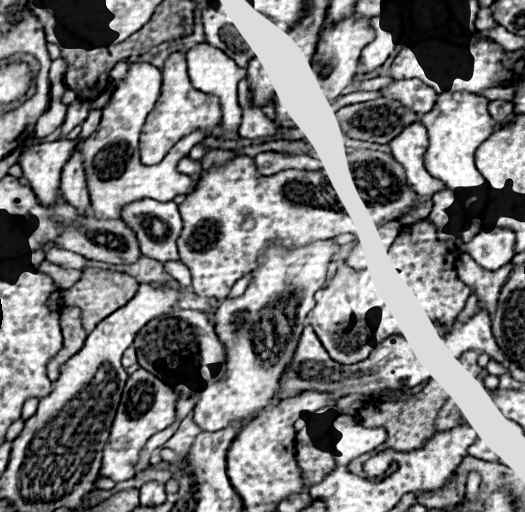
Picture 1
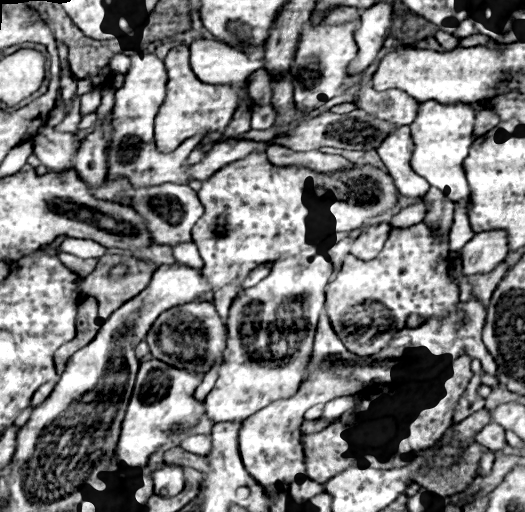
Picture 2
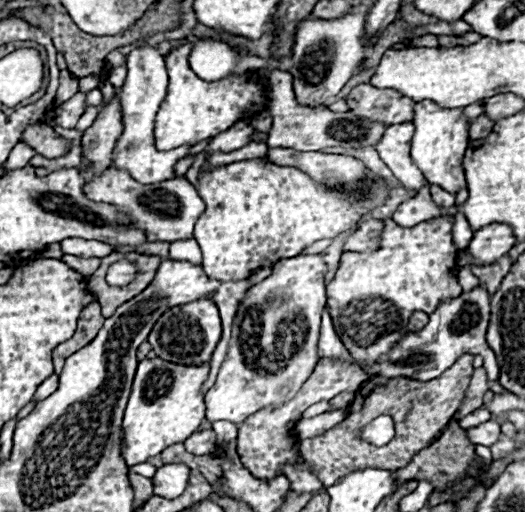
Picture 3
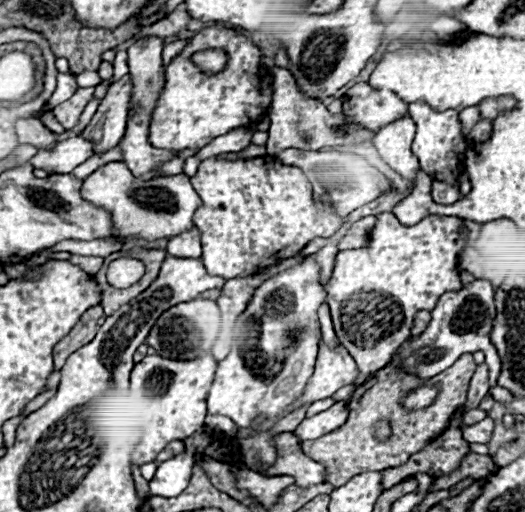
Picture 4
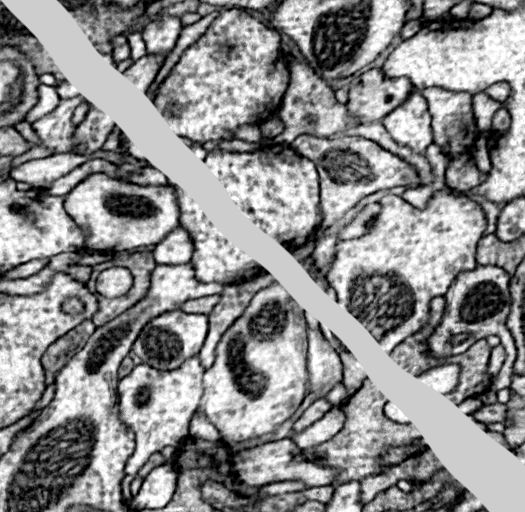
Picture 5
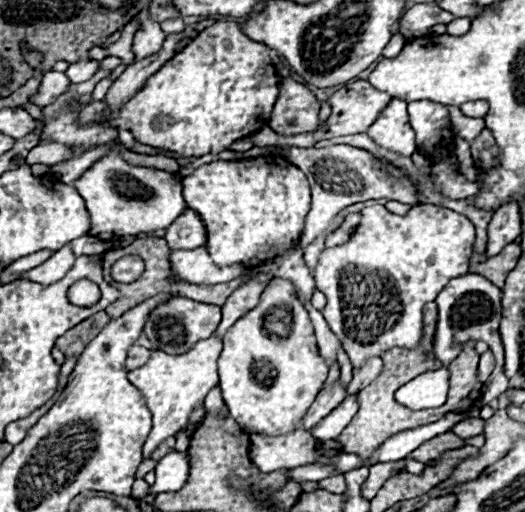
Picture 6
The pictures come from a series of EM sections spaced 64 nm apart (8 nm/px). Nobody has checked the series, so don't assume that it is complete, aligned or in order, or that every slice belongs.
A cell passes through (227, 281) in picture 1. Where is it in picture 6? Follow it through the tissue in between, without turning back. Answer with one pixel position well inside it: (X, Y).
(251, 209)

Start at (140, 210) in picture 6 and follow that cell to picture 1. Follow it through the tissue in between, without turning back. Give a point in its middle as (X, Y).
(157, 225)

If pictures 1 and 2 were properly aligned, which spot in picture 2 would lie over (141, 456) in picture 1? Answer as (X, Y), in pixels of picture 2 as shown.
(155, 446)

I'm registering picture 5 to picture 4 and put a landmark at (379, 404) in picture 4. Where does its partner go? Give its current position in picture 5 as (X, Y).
(369, 414)

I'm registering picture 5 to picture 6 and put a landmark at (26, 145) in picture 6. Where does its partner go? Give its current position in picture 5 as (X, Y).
(10, 160)

